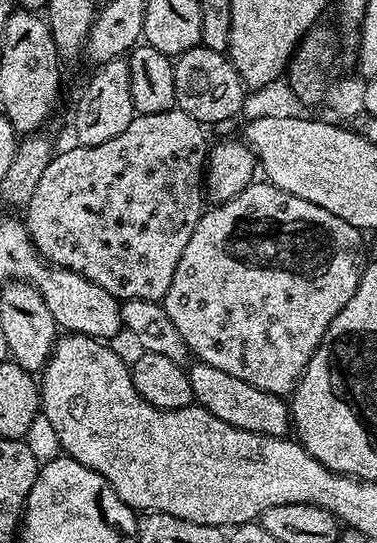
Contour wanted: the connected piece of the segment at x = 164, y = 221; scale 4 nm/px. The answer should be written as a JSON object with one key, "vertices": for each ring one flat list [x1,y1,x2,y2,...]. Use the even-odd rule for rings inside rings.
{"vertices":[[171,110,160,114,138,114,134,121,124,130,124,134,116,134,116,138,108,138,108,142,100,142,100,146,73,146,67,152,55,155,48,162,44,175,32,193,32,202,24,209,24,223,30,241,43,260,56,268,67,268,92,282,107,292,111,298,121,302,124,300,156,300,165,301,168,286,172,284,172,274,176,272,176,262,180,262,180,254,184,254,184,246,188,246,188,238,192,238,192,230,196,230,196,222,200,222,204,211,204,169,207,167,208,143,203,125,193,120,187,112]]}

